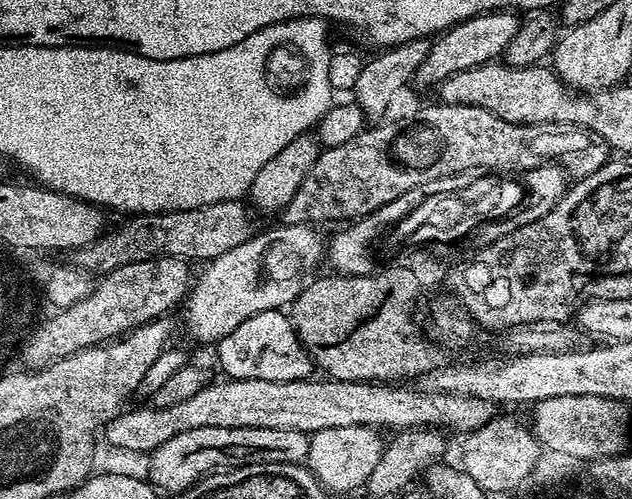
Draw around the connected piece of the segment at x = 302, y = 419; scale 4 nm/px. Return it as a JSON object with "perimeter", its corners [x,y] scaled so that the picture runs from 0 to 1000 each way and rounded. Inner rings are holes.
{"perimeter":[[[361,756],[351,758],[351,768],[326,766],[323,776],[315,780],[315,788],[309,788],[302,796],[296,796],[282,808],[264,808],[259,812],[217,812],[206,820],[193,822],[190,832],[166,854],[163,880],[168,880],[179,896],[187,896],[191,904],[229,904],[228,908],[241,908],[252,892],[258,892],[258,884],[271,884],[271,876],[278,876],[282,868],[296,868],[296,860],[328,860],[329,856],[345,856],[347,860],[384,860],[386,856],[408,856],[410,860],[467,860],[484,868],[497,868],[511,860],[528,860],[530,854],[581,854],[595,860],[608,860],[606,856],[622,856],[620,860],[652,860],[655,856],[682,856],[687,860],[703,860],[710,864],[729,864],[728,868],[744,868],[756,864],[767,848],[775,846],[783,832],[782,810],[748,796],[745,792],[709,792],[707,788],[676,788],[665,780],[652,780],[646,784],[646,774],[641,772],[592,772],[590,768],[557,768],[555,764],[536,764],[519,756],[491,756],[487,760],[475,760],[473,764],[454,764],[443,768],[441,764],[410,764],[408,760],[366,760]]]}

